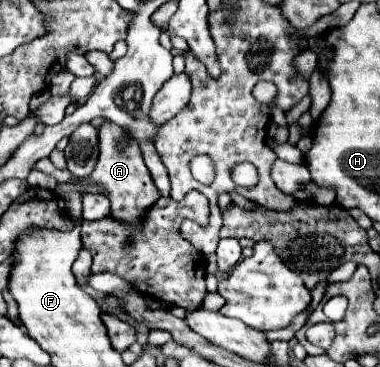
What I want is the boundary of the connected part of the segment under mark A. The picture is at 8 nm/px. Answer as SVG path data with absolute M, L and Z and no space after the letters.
M104 121L98 129L98 137L100 137L100 157L98 163L92 171L92 175L78 179L78 183L62 183L56 187L56 195L64 197L66 191L78 191L82 193L84 187L88 185L100 185L104 187L104 195L110 199L110 207L112 207L112 215L120 221L128 221L128 223L138 223L140 217L144 215L144 211L148 207L154 205L154 201L160 197L146 165L142 159L142 151L138 147L138 143L134 143L134 139L126 139L126 147L118 149L118 143L122 141L122 137L126 137L124 129L118 127L116 123Z

